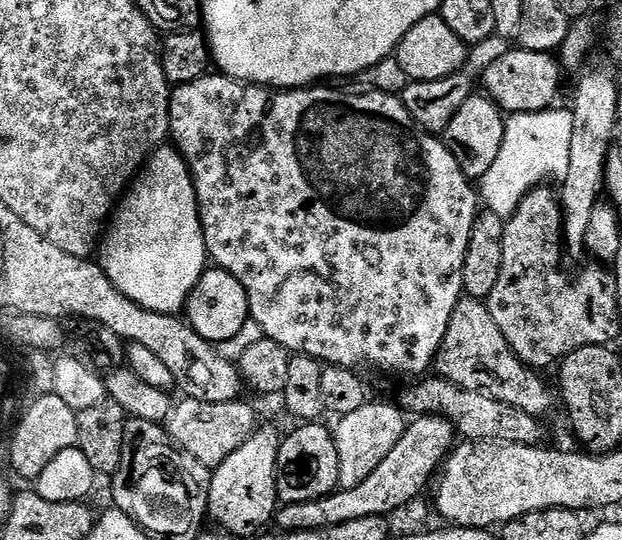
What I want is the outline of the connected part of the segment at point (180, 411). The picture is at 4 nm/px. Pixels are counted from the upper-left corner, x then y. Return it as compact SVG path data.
M187 397L178 402L178 405L176 402L170 408L163 428L168 433L169 440L178 449L199 459L199 463L203 463L211 471L216 469L219 463L223 463L223 459L231 455L231 451L241 447L259 425L256 411L245 402L245 399L227 403L199 403L199 399Z

